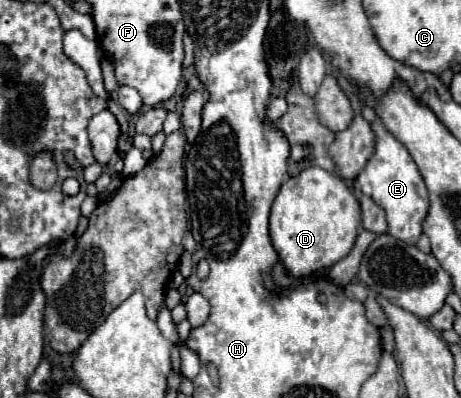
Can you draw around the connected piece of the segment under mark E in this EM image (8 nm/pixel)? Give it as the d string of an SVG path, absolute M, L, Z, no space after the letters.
M375 119L373 121L373 131L377 135L377 143L375 143L375 153L373 157L367 161L365 169L359 173L359 177L355 179L355 187L359 185L359 189L373 197L373 201L377 201L385 213L387 213L387 223L389 223L389 235L393 235L399 241L417 245L419 235L421 235L421 225L423 219L427 217L429 211L429 199L427 199L427 187L423 183L423 177L419 173L419 167L415 165L415 161L411 159L409 151L403 147L403 143L399 143L383 125L383 119Z

